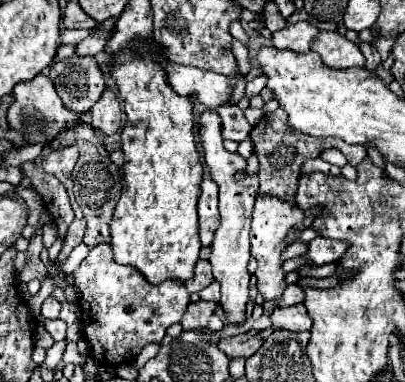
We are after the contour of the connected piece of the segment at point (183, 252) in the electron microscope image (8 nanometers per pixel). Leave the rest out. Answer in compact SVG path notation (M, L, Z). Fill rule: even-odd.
M138 41L132 47L120 49L118 55L122 55L122 63L112 65L112 79L118 85L128 121L122 131L122 151L126 155L126 163L122 167L124 187L118 205L114 209L114 217L110 221L110 235L116 263L138 269L152 285L158 285L166 279L176 279L184 283L190 277L194 277L194 265L198 261L198 251L202 247L198 239L198 215L196 215L202 165L198 159L192 131L194 129L192 99L178 97L170 89L170 85L166 83L164 69L152 61L152 51L154 51L152 45ZM132 51L140 53L142 57L132 59L130 57Z

